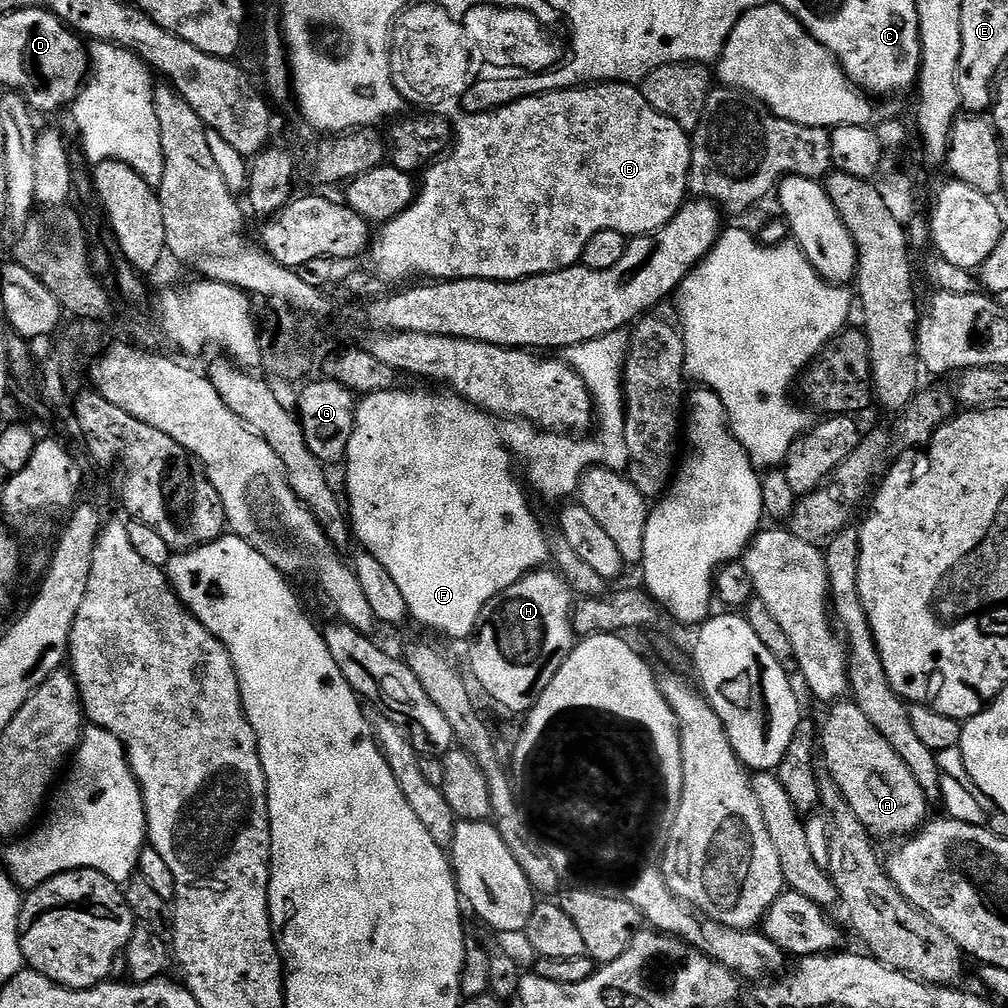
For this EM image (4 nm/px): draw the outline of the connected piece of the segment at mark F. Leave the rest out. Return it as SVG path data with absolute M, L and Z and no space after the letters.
M621 330L611 332L605 336L594 338L585 344L570 346L563 349L563 359L572 367L576 373L584 379L584 382L590 394L594 405L595 415L598 417L598 428L600 424L600 433L597 434L596 440L584 440L588 438L577 438L572 434L563 432L545 432L528 423L527 420L509 420L507 418L497 418L489 416L487 412L480 411L473 404L455 394L444 394L448 396L435 396L432 392L403 392L400 386L386 390L385 392L367 393L357 403L356 406L356 429L350 438L348 455L346 457L346 469L348 468L348 500L346 496L346 511L350 517L350 527L354 533L355 539L360 539L359 547L365 552L369 552L382 566L386 566L386 574L398 586L398 594L402 594L404 607L407 615L412 616L420 624L425 624L428 628L433 628L436 632L441 632L444 636L449 636L452 640L467 641L472 632L476 629L478 614L502 590L514 586L529 572L535 572L543 569L549 563L548 555L548 538L545 529L540 529L540 524L536 521L536 516L532 513L532 508L528 505L528 500L524 497L524 492L520 489L520 484L516 481L516 476L512 473L512 456L517 456L524 463L524 468L528 471L528 480L545 496L548 500L560 500L564 502L569 499L568 496L577 491L580 487L580 479L590 468L599 468L601 466L609 468L611 472L623 473L628 467L628 452L626 438L624 437L624 367L625 360L628 357L629 333Z

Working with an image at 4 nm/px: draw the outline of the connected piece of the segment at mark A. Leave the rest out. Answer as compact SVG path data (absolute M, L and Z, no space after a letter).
M836 702L831 705L828 717L822 724L822 764L826 767L827 775L831 776L833 782L842 790L842 798L850 802L850 810L858 814L858 822L868 831L869 836L884 840L892 840L895 836L907 838L917 831L925 823L929 815L930 802L922 794L922 786L914 782L914 774L906 770L906 762L894 754L894 746L874 730L870 718L858 710L858 706L851 702Z

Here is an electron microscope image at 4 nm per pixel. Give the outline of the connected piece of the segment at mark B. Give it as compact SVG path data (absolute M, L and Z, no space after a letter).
M589 84L579 88L557 88L521 95L513 104L495 108L492 112L469 112L454 120L454 143L450 151L435 163L427 165L424 181L418 184L416 199L402 214L379 225L370 245L370 257L375 275L385 282L408 280L420 275L432 282L446 280L525 280L538 274L557 272L559 268L575 268L580 264L586 242L598 234L598 230L618 230L629 238L655 234L678 214L689 195L688 175L691 168L692 142L678 122L658 114L650 102L646 102L643 91L631 84Z

